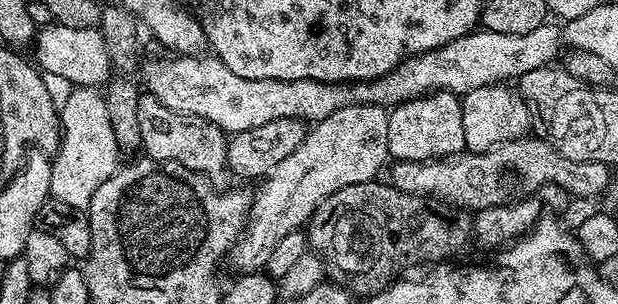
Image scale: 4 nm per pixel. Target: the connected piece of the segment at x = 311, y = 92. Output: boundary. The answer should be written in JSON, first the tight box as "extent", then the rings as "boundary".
{"extent":[144,23,556,135],"boundary":[[[545,23],[542,27],[538,27],[538,31],[530,31],[530,35],[502,35],[501,33],[495,33],[486,28],[481,28],[479,31],[473,31],[468,33],[467,36],[462,39],[456,39],[450,43],[446,43],[442,47],[438,47],[434,51],[429,53],[419,53],[416,57],[411,57],[409,61],[404,61],[394,71],[390,71],[384,77],[379,77],[373,81],[353,81],[351,83],[337,83],[334,81],[275,81],[274,79],[242,79],[242,75],[234,75],[234,71],[230,71],[230,67],[226,67],[226,63],[222,63],[214,55],[172,55],[169,61],[152,61],[148,65],[148,70],[145,71],[144,77],[148,80],[147,92],[151,96],[155,97],[157,101],[161,101],[166,107],[170,107],[176,113],[186,113],[190,117],[200,117],[203,121],[209,121],[214,123],[218,128],[223,129],[225,133],[233,135],[259,127],[264,123],[269,123],[270,120],[276,119],[290,119],[293,117],[296,120],[303,121],[305,123],[315,123],[326,119],[326,115],[334,115],[336,109],[342,107],[350,107],[351,105],[382,105],[385,107],[391,107],[394,105],[400,105],[404,101],[409,101],[415,97],[422,97],[425,93],[434,93],[437,91],[443,91],[446,93],[455,93],[457,95],[463,95],[474,91],[478,87],[486,87],[487,85],[498,85],[501,83],[512,83],[515,82],[522,75],[526,75],[528,71],[538,71],[539,69],[547,69],[553,64],[552,61],[556,57],[556,29],[552,26],[552,23]]]}

